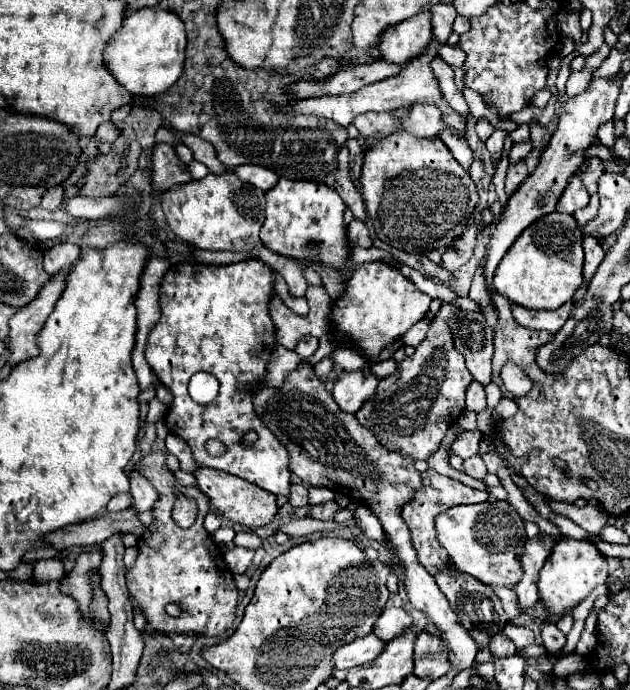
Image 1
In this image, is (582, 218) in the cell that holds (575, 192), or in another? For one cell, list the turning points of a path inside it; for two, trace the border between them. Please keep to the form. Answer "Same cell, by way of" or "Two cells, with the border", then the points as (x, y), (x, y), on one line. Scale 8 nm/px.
Two cells, with the border (573, 215), (577, 210), (586, 208), (592, 201)

